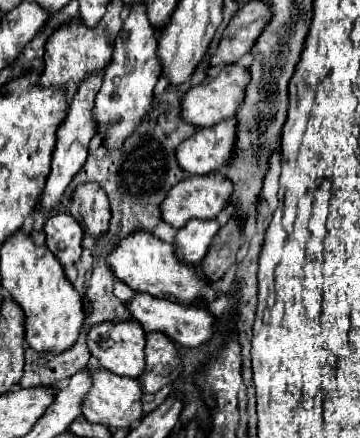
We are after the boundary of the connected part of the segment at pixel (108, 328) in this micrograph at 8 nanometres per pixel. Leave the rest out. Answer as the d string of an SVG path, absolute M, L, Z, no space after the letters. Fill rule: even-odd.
M111 320L111 322L99 322L89 328L87 334L87 346L91 356L95 356L103 368L117 376L137 378L145 366L145 332L141 330L139 322L129 320Z

